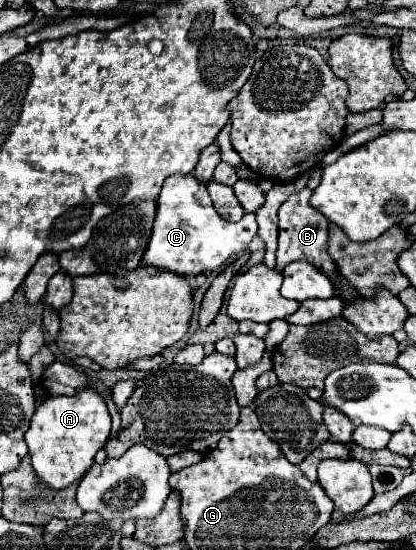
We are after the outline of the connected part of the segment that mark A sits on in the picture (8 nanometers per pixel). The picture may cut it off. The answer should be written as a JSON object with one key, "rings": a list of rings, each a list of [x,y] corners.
{"rings":[[[86,387],[76,395],[48,397],[34,413],[26,431],[26,445],[36,475],[54,491],[80,479],[94,463],[94,455],[106,445],[110,435],[110,413],[100,393]]]}

